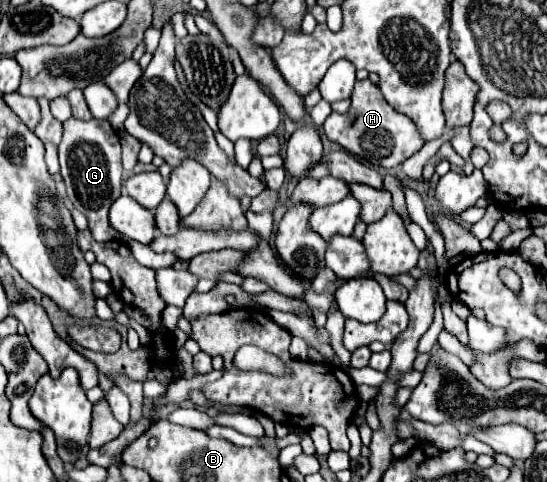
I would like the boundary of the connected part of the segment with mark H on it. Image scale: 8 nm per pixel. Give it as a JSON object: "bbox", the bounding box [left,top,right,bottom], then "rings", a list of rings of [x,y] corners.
{"bbox":[324,80,424,168],"rings":[[[358,80],[352,92],[352,106],[346,114],[332,112],[324,126],[324,134],[340,144],[346,152],[364,158],[366,162],[380,168],[394,168],[402,164],[406,158],[416,154],[424,142],[420,142],[420,134],[416,134],[416,126],[412,120],[396,114],[396,110],[384,100],[380,88],[370,80]]]}

